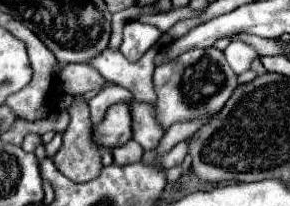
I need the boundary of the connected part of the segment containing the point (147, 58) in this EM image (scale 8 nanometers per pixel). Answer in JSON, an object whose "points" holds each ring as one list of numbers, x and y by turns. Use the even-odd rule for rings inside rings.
{"points":[[158,40,138,62,128,62,120,50,104,48,98,56,94,56,88,64,96,68,108,82,128,86,138,102,154,102,152,90,152,72,154,72,154,56,160,52,162,40]]}

